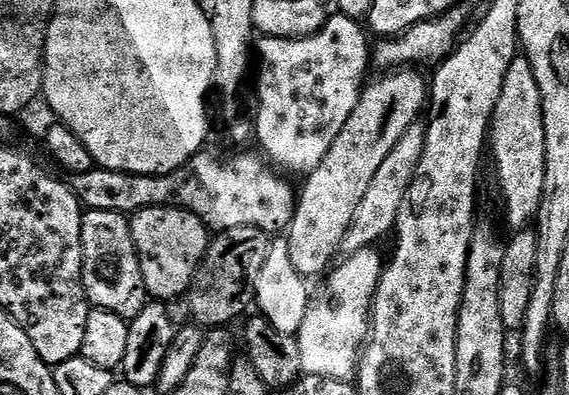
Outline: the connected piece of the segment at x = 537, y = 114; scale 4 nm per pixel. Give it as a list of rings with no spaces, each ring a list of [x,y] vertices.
[[[516,55],[515,61],[509,66],[505,74],[505,86],[501,86],[501,94],[495,103],[495,112],[491,115],[491,126],[489,129],[489,160],[495,163],[495,180],[499,183],[499,188],[503,191],[503,200],[507,205],[503,208],[503,216],[507,219],[507,224],[511,230],[523,230],[534,221],[535,215],[539,213],[539,203],[541,194],[545,186],[545,122],[543,121],[543,111],[541,110],[541,90],[537,90],[537,78],[533,78],[533,66],[529,66],[526,56]]]

